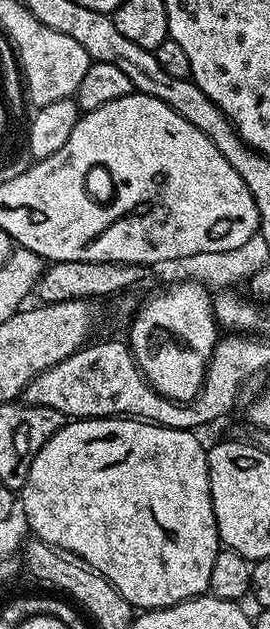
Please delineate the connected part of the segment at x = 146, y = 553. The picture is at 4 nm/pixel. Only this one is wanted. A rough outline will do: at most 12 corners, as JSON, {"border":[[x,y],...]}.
{"border":[[64,422],[21,488],[30,534],[135,609],[210,588],[208,448]]}

